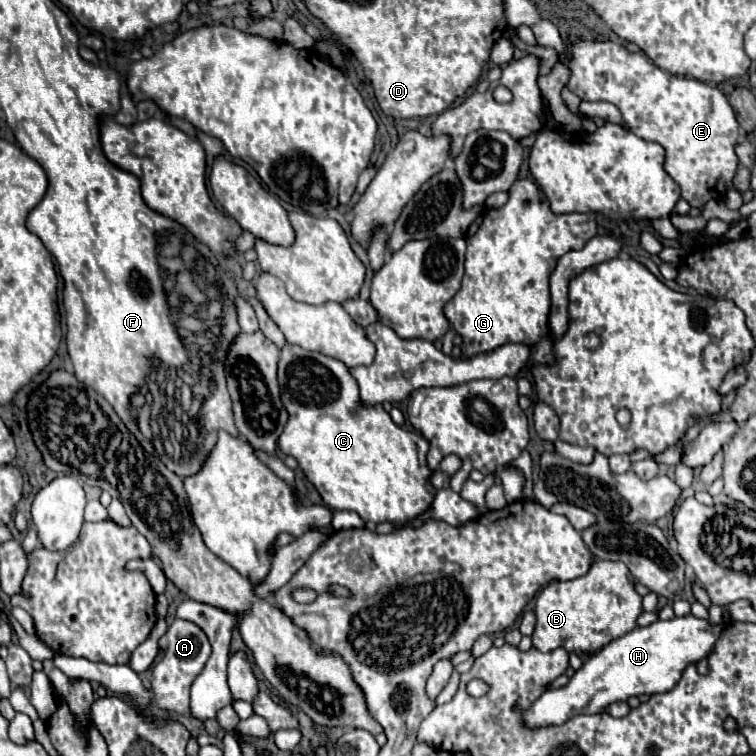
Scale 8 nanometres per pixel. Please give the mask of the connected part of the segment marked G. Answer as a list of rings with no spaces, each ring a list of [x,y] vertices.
[[[532,179],[516,181],[502,207],[486,209],[464,235],[468,249],[462,287],[444,307],[450,325],[462,335],[464,357],[496,345],[544,337],[548,277],[564,253],[582,249],[594,235],[596,213],[554,215]]]

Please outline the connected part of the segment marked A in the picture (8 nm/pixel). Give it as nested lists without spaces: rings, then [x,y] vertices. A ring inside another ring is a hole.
[[[174,619],[166,635],[160,639],[160,651],[164,655],[152,669],[154,703],[164,711],[174,711],[180,715],[190,716],[190,685],[198,677],[198,673],[204,669],[210,657],[208,637],[196,623],[186,619]]]

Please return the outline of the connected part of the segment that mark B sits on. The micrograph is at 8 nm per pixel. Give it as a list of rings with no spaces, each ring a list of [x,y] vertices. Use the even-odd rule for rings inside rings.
[[[596,561],[584,577],[546,585],[536,599],[536,629],[532,643],[540,651],[564,647],[568,653],[588,655],[636,627],[642,597],[634,589],[628,567],[620,561]]]

